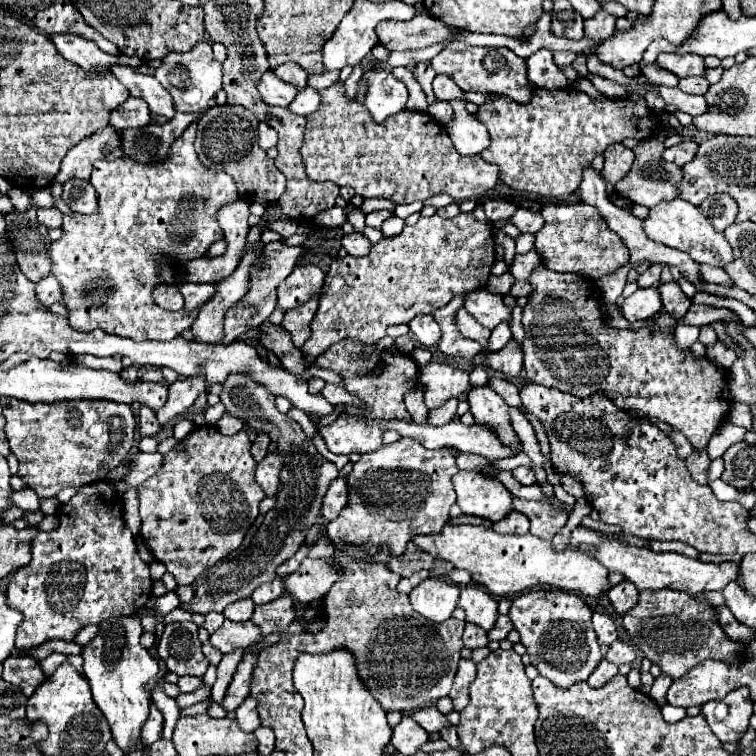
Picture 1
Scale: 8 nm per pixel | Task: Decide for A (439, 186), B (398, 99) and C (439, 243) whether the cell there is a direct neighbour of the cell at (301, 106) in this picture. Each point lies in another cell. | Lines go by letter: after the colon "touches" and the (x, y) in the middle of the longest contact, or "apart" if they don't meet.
A: touches (317, 107)
B: apart
C: apart

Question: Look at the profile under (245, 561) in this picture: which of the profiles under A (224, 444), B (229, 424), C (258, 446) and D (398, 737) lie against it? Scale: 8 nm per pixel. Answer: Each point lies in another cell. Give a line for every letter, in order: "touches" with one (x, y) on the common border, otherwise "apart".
A: touches (218, 562)
B: touches (238, 417)
C: touches (264, 433)
D: apart

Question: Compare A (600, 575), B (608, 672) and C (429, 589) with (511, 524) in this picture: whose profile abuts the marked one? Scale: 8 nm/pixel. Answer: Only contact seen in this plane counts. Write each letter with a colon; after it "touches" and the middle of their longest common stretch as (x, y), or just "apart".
A: touches (508, 533)
B: apart
C: apart

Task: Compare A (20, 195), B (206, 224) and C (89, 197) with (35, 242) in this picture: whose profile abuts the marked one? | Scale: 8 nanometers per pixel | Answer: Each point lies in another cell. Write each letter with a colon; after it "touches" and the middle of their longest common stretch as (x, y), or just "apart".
A: touches (25, 211)
B: touches (49, 258)
C: apart

